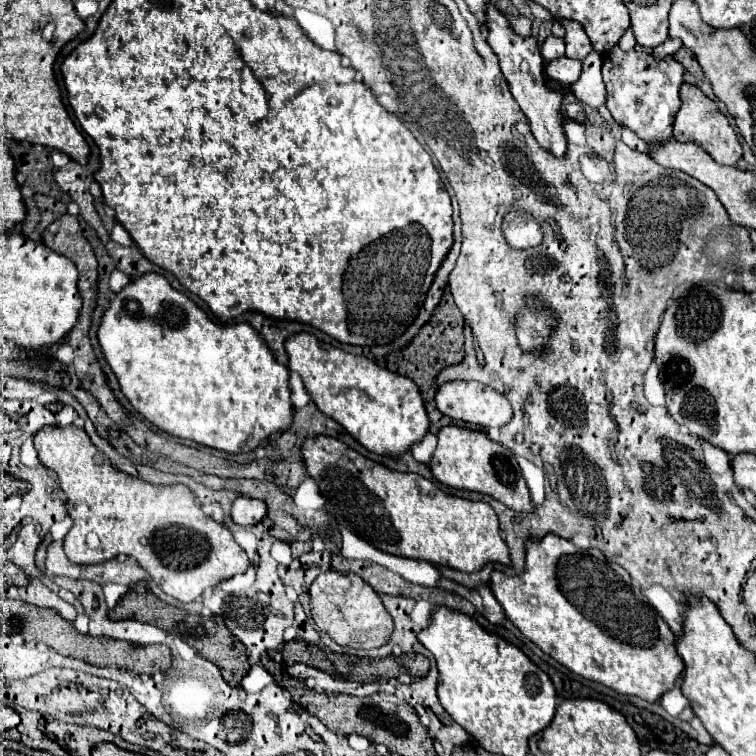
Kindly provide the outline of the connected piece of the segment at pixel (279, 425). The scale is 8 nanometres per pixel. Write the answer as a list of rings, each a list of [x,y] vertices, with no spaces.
[[[148,274],[148,276],[140,276],[140,280],[132,280],[122,292],[118,292],[112,302],[110,308],[104,312],[102,316],[102,324],[98,328],[98,340],[100,346],[104,350],[106,362],[110,364],[110,368],[114,370],[120,388],[124,392],[124,396],[130,400],[130,404],[154,426],[158,426],[160,430],[176,436],[176,438],[184,438],[184,440],[192,440],[198,442],[202,446],[208,448],[216,448],[220,452],[228,452],[228,454],[248,454],[252,450],[256,450],[264,440],[268,440],[272,434],[276,432],[284,432],[286,428],[290,428],[292,424],[292,416],[294,416],[294,404],[290,400],[290,370],[286,366],[282,366],[280,362],[276,362],[274,354],[268,350],[266,342],[262,340],[262,336],[250,326],[250,324],[236,324],[236,326],[216,326],[214,322],[208,320],[206,312],[202,308],[198,308],[186,294],[180,294],[178,290],[174,290],[168,280],[160,274]]]

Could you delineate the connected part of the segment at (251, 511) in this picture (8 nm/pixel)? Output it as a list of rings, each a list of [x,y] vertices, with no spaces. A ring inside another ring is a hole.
[[[238,496],[232,504],[230,516],[238,526],[254,526],[266,516],[266,504],[262,500]]]

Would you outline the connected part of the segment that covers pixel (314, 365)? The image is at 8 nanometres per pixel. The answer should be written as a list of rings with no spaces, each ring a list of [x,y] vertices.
[[[306,332],[290,336],[286,340],[286,352],[290,358],[290,364],[288,364],[290,370],[294,370],[302,376],[304,386],[306,386],[308,394],[312,396],[312,402],[316,404],[316,408],[320,408],[322,414],[332,416],[332,420],[336,420],[340,426],[344,426],[346,432],[358,444],[362,444],[368,452],[374,452],[380,456],[400,458],[416,442],[420,442],[426,436],[430,422],[428,422],[428,416],[424,410],[424,400],[420,396],[418,386],[412,380],[408,380],[406,376],[396,376],[394,372],[380,368],[376,362],[372,362],[364,356],[346,354],[344,350],[334,348],[330,344],[324,344]]]

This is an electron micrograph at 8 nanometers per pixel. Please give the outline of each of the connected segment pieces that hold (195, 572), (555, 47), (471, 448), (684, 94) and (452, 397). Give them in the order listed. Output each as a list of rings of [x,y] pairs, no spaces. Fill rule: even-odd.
[[[46,426],[34,436],[34,448],[38,452],[38,460],[52,472],[56,472],[60,488],[66,492],[68,514],[72,518],[72,528],[64,538],[64,552],[76,564],[100,564],[104,560],[116,558],[118,554],[134,556],[138,564],[152,576],[152,580],[172,598],[180,602],[192,602],[206,588],[216,586],[222,580],[228,580],[236,574],[244,574],[250,566],[246,552],[238,546],[232,532],[214,522],[210,516],[202,512],[196,504],[194,494],[182,486],[154,486],[144,480],[132,478],[120,470],[116,470],[106,456],[96,450],[88,434],[76,426]]]
[[[550,36],[550,38],[544,42],[544,46],[542,46],[542,54],[544,54],[544,60],[546,60],[546,62],[564,56],[564,38]]]
[[[444,426],[438,434],[438,448],[432,456],[432,474],[442,484],[456,490],[488,494],[516,512],[534,512],[530,490],[520,476],[518,462],[510,450],[492,442],[484,432],[474,432],[458,426]]]
[[[684,82],[680,88],[682,106],[674,114],[674,138],[680,142],[696,142],[700,144],[718,164],[734,166],[742,158],[742,146],[738,142],[736,132],[732,130],[728,118],[720,112],[716,102],[712,102],[698,86]]]
[[[450,382],[440,386],[436,392],[436,406],[442,414],[450,416],[452,420],[474,424],[480,428],[504,426],[508,424],[508,420],[512,420],[512,406],[506,400],[506,396],[482,382]]]

